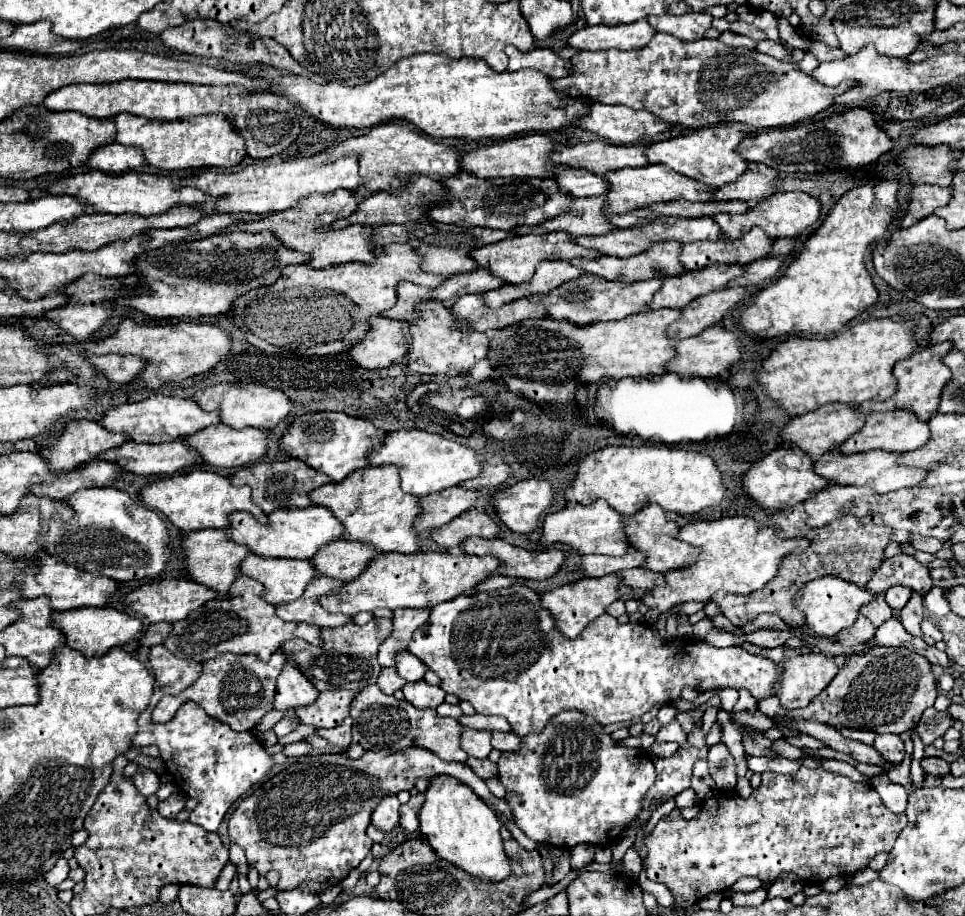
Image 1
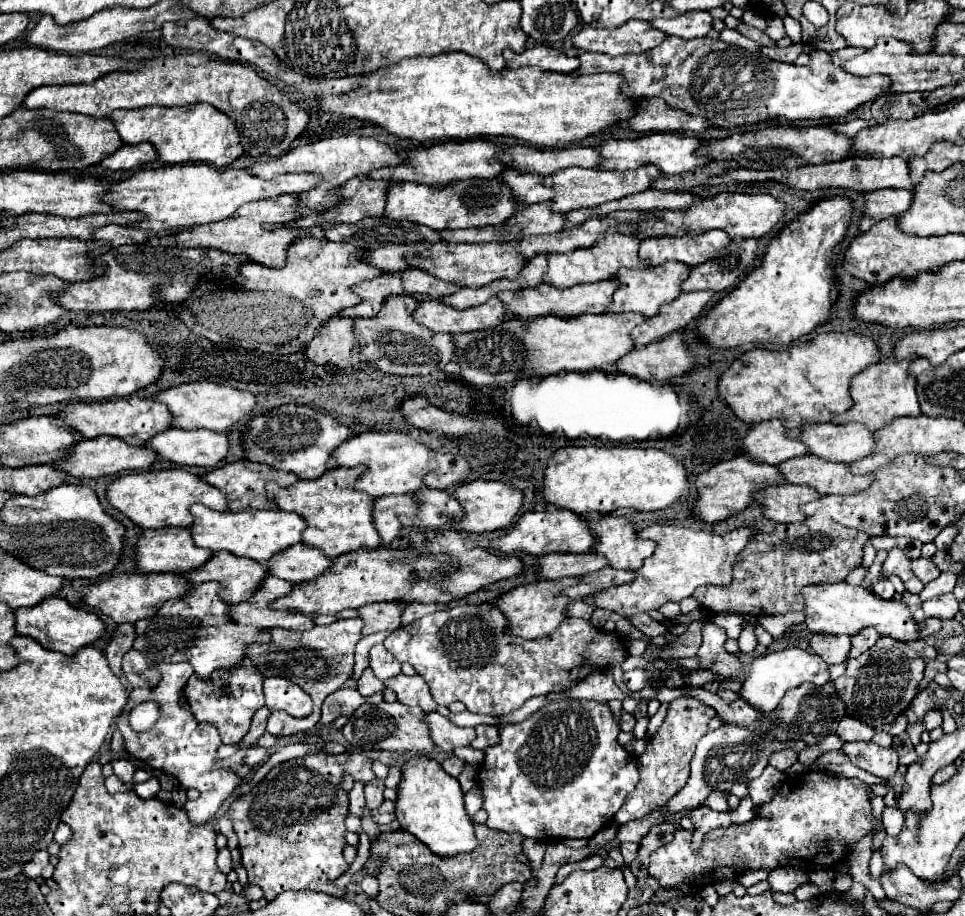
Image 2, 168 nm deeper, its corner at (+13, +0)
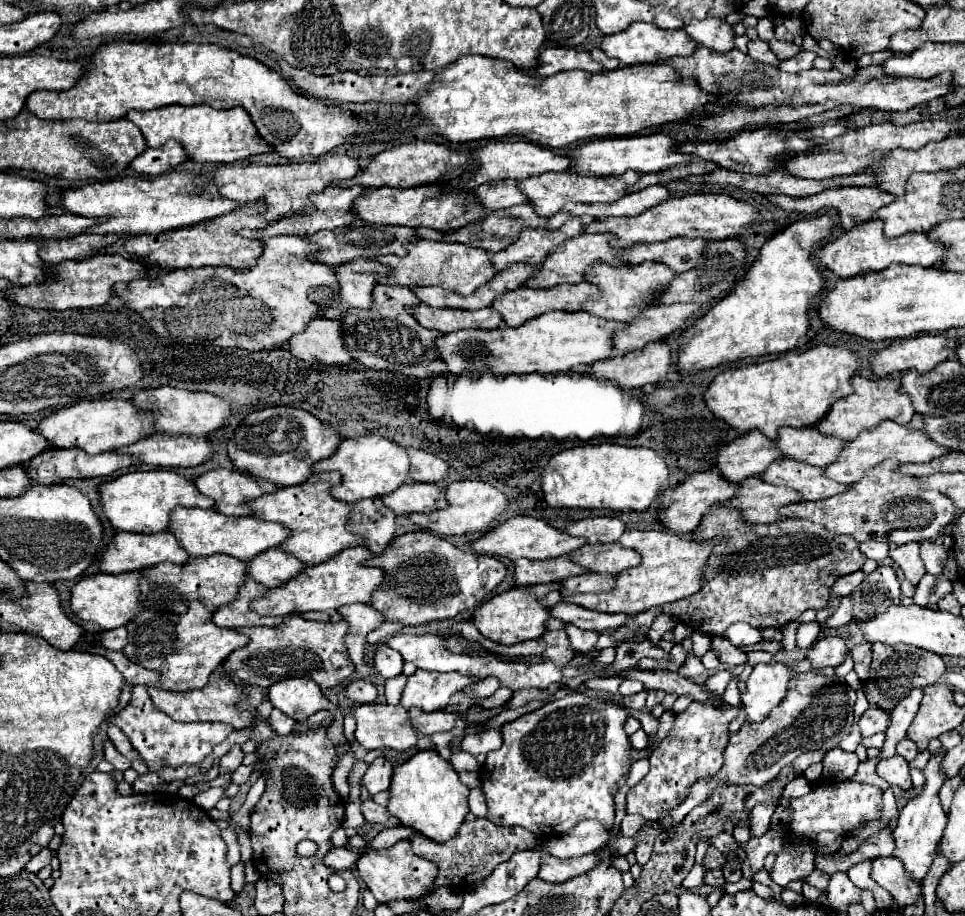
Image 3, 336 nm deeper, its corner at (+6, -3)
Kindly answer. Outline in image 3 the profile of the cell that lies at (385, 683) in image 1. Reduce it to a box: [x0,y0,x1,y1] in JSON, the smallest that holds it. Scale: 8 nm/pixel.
[346,679,376,703]

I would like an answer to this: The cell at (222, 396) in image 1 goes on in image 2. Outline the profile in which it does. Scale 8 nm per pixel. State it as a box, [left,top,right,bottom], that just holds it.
[153,382,255,432]

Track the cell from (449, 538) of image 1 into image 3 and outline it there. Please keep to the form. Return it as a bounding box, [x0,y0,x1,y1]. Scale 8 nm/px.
[382,483,446,515]

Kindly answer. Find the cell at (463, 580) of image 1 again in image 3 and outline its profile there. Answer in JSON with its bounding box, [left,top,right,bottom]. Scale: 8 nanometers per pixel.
[252,547,384,615]

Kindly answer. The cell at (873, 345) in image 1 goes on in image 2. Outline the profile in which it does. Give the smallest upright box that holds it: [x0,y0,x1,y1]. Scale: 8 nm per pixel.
[717,332,879,438]

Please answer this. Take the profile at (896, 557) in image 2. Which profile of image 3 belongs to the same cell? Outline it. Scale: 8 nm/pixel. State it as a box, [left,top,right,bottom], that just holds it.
[890,541,924,585]

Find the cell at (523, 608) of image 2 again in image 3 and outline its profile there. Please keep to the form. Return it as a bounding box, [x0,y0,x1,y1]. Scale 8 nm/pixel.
[474,583,560,645]

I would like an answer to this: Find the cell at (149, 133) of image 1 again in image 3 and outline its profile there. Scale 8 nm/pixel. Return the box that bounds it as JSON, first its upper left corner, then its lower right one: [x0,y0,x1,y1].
[126,105,270,163]

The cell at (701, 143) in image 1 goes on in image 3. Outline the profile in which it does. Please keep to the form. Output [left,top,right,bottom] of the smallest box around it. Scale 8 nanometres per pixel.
[570,133,684,177]

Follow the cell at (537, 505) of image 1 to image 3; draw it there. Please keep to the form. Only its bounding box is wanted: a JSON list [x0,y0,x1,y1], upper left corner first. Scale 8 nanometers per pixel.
[410,481,510,535]

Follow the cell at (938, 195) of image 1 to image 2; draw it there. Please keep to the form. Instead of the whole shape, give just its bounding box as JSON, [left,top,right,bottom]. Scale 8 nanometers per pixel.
[859,188,913,230]

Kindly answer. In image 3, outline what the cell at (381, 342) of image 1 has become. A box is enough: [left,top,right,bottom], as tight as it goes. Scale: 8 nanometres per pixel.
[288,319,352,365]

